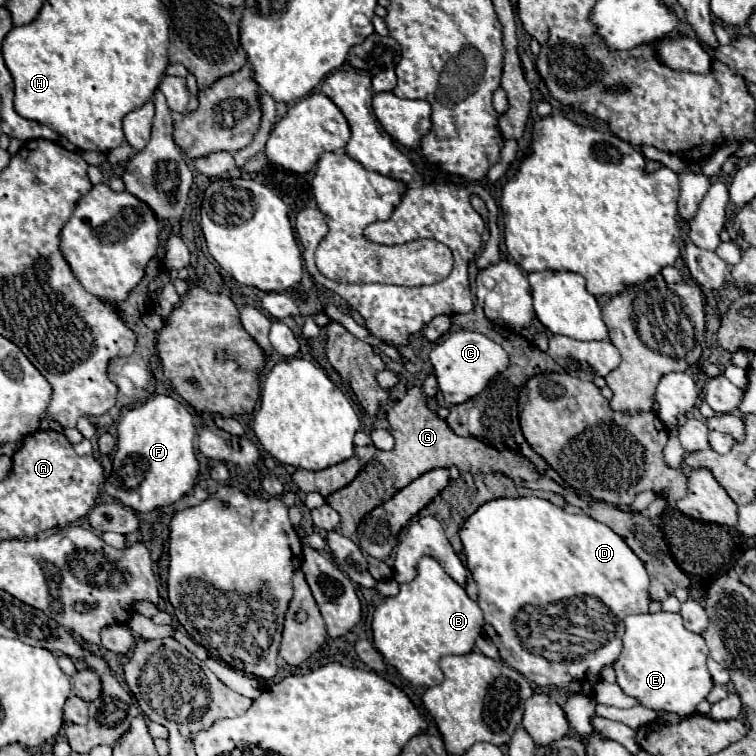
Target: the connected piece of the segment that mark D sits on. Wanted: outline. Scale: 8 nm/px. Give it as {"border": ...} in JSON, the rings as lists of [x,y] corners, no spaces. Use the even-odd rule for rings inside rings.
{"border":[[[502,497],[484,503],[466,519],[464,527],[460,529],[460,539],[466,553],[466,567],[470,569],[472,577],[476,575],[474,581],[478,583],[478,603],[484,613],[484,631],[492,635],[490,639],[498,647],[500,659],[520,671],[534,685],[554,687],[560,697],[592,695],[592,689],[596,689],[600,683],[602,669],[614,665],[616,657],[620,655],[624,617],[630,613],[648,613],[648,571],[636,553],[632,553],[624,539],[608,525],[586,515],[570,515],[562,507],[538,497]],[[580,595],[592,595],[600,599],[610,613],[604,609],[604,605],[600,605],[600,601],[596,601],[594,609],[584,609],[584,625],[576,627],[576,635],[552,631],[548,637],[518,637],[514,629],[514,617],[524,605],[546,607],[548,603]]]}

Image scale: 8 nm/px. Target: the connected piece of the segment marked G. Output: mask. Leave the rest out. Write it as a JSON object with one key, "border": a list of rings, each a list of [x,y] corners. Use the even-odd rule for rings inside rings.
{"border":[[[410,387],[406,395],[388,409],[386,419],[390,423],[390,431],[394,435],[394,449],[392,451],[378,451],[374,455],[374,461],[370,461],[352,481],[348,487],[332,493],[326,497],[325,502],[332,505],[340,517],[340,533],[348,539],[356,541],[356,527],[360,519],[372,511],[374,507],[388,501],[396,491],[424,475],[426,471],[438,469],[438,467],[458,467],[460,471],[470,473],[488,473],[488,471],[502,471],[508,477],[524,479],[524,481],[536,481],[540,479],[538,469],[530,459],[524,455],[512,451],[512,449],[496,449],[490,447],[476,437],[460,437],[448,429],[446,419],[440,419],[430,407],[420,387]],[[376,463],[376,465],[374,465]]]}

